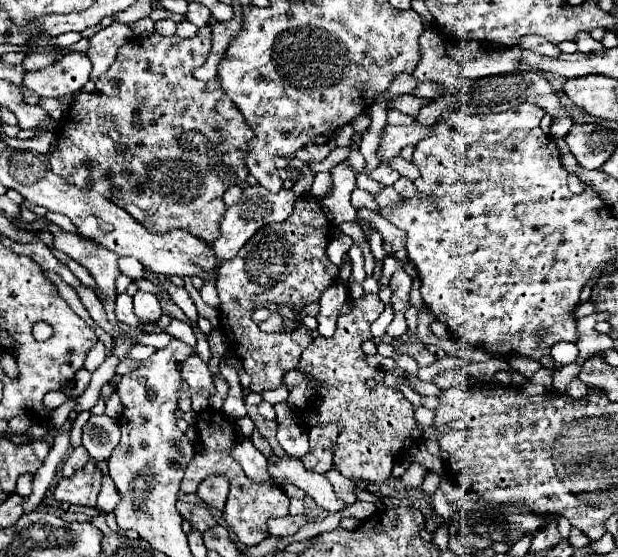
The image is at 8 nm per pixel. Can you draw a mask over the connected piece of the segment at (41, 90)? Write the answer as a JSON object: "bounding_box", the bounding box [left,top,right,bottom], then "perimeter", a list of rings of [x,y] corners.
{"bounding_box":[23,53,91,99],"perimeter":[[[69,53],[45,69],[25,71],[23,85],[41,97],[59,99],[63,95],[77,93],[89,81],[89,75],[91,75],[89,57],[85,53]]]}

